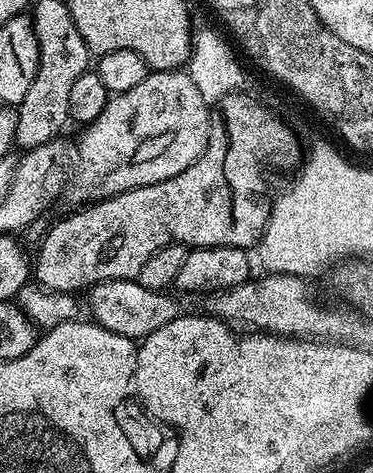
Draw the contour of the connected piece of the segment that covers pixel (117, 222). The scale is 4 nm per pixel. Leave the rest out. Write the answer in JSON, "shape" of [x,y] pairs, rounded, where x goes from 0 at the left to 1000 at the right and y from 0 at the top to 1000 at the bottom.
{"shape":[[[536,328],[523,340],[523,349],[512,349],[501,357],[491,357],[491,366],[480,366],[469,374],[458,374],[448,383],[426,383],[416,391],[394,391],[391,395],[365,395],[349,404],[332,404],[324,412],[303,412],[295,421],[276,421],[255,429],[220,436],[206,442],[198,455],[185,455],[177,463],[164,463],[131,490],[121,497],[121,507],[110,514],[110,533],[99,539],[99,556],[94,548],[94,590],[110,607],[123,615],[139,617],[188,617],[214,619],[231,611],[255,605],[257,598],[284,598],[287,594],[308,594],[311,590],[365,590],[373,569],[399,550],[416,533],[437,526],[450,514],[491,514],[499,524],[525,526],[531,522],[560,522],[555,505],[555,488],[550,488],[550,459],[539,459],[539,450],[550,446],[550,400],[555,400],[555,345],[560,336]]]}

